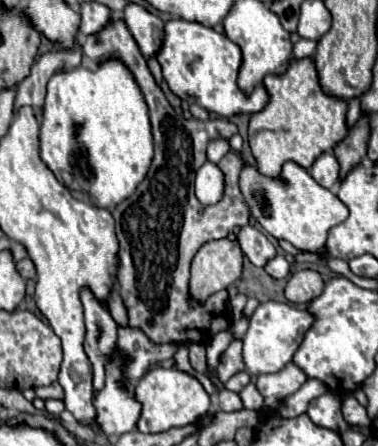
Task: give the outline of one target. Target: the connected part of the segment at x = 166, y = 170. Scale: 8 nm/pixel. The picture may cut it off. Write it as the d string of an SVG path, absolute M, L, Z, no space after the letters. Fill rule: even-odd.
M113 17L99 33L89 35L85 39L83 53L95 63L107 57L121 59L139 83L151 115L155 139L155 157L151 169L135 193L113 209L119 239L117 283L129 313L129 325L139 327L153 343L209 343L213 333L231 325L231 315L227 309L228 291L224 289L211 296L210 307L215 317L195 317L195 307L199 305L193 303L187 293L189 265L201 245L213 239L223 239L235 227L247 225L249 211L245 209L243 197L237 189L237 177L241 171L239 159L219 161L219 169L225 175L225 191L217 205L199 203L193 183L197 169L205 163L207 143L215 137L231 137L237 133L237 127L227 119L179 119L167 103L163 91L153 81L147 61L141 55L131 31L119 17Z

